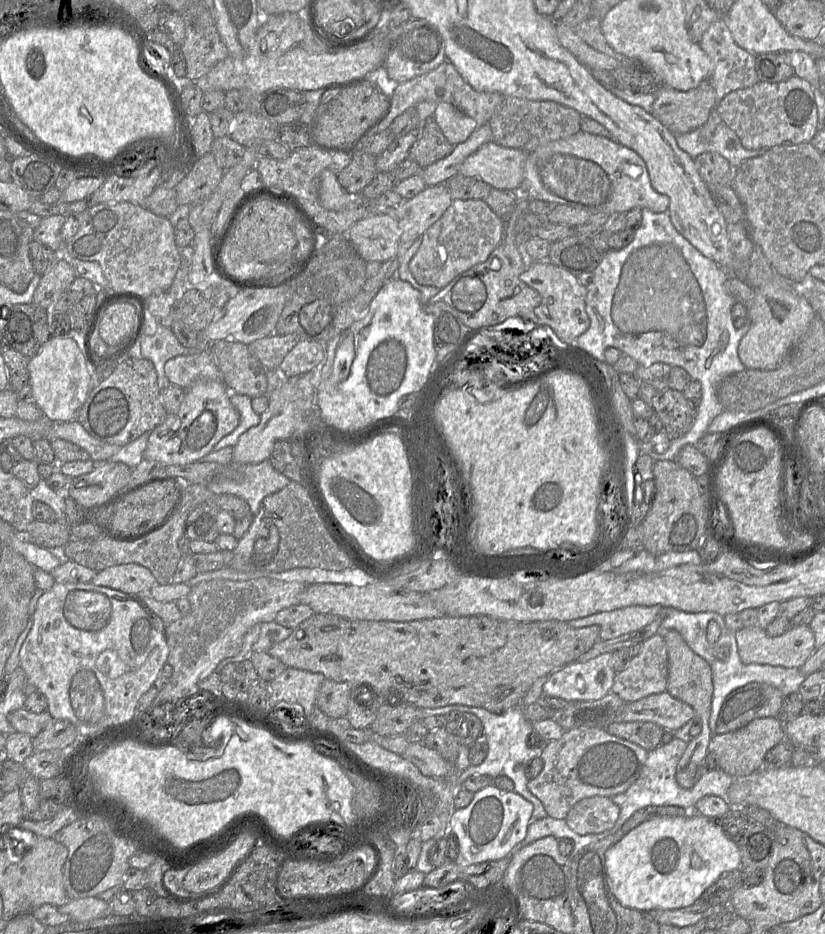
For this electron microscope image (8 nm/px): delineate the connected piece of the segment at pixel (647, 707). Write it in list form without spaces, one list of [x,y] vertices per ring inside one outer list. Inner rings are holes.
[[[668,691],[628,702],[615,717],[615,722],[652,722],[675,731],[696,716],[694,709],[674,698]]]

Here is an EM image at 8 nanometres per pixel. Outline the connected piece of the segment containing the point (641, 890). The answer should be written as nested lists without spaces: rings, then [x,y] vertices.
[[[699,813],[689,817],[655,818],[643,822],[605,852],[612,893],[624,907],[642,912],[677,909],[694,904],[722,873],[737,869],[740,861],[737,845],[726,836],[715,820]]]

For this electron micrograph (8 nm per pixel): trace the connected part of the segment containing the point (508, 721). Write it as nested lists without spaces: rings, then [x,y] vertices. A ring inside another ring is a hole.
[[[452,704],[438,708],[420,709],[420,719],[432,715],[446,715],[455,710],[476,715],[483,724],[483,734],[488,742],[488,754],[485,760],[479,765],[470,765],[463,772],[459,773],[459,782],[463,782],[473,775],[488,775],[492,778],[507,776],[514,782],[514,791],[533,804],[532,820],[538,820],[548,816],[542,802],[527,787],[528,779],[524,771],[525,764],[534,758],[541,757],[545,743],[539,747],[531,747],[528,744],[529,736],[533,732],[533,723],[525,718],[522,712],[522,705],[511,707],[497,714],[484,708]]]

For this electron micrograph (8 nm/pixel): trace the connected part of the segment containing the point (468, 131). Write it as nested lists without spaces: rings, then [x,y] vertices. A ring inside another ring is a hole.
[[[447,102],[437,104],[433,118],[450,144],[465,142],[479,127],[476,120]]]

